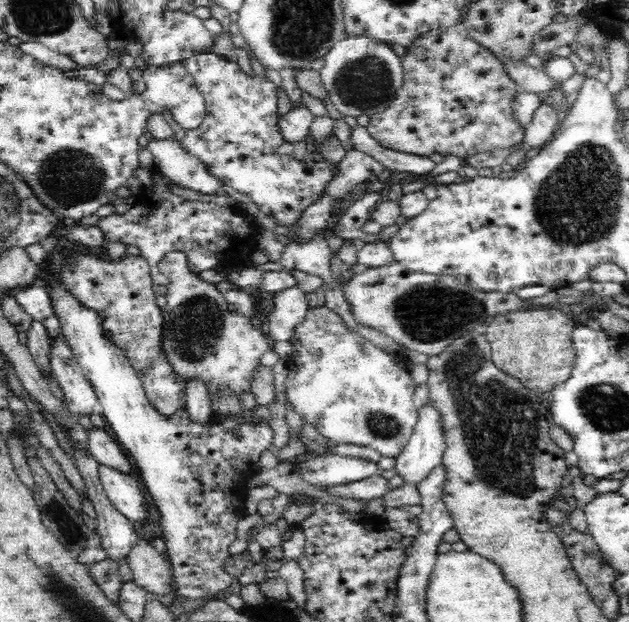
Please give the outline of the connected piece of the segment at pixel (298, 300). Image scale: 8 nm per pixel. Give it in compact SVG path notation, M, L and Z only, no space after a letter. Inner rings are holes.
M298 285L285 288L276 292L273 303L267 317L270 325L267 336L271 341L290 341L294 328L305 319L310 308L305 293Z

